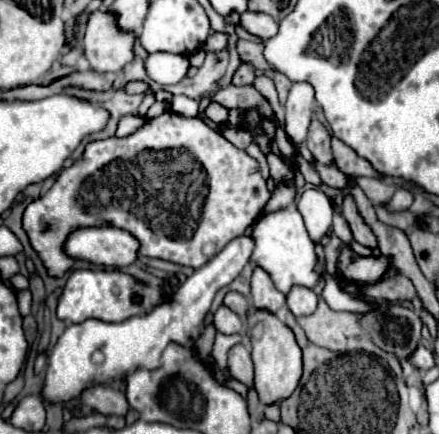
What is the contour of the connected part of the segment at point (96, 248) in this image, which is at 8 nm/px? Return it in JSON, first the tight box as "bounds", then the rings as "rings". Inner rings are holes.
{"bounds":[64,226,140,268],"rings":[[[112,226],[80,228],[72,232],[64,246],[66,254],[100,266],[126,268],[138,260],[140,242],[126,230]]]}

